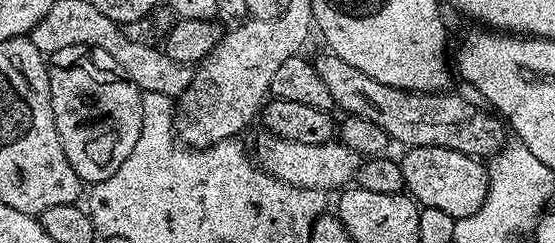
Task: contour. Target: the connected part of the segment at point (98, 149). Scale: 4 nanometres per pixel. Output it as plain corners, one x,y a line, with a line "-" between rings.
78,45
77,47
61,47
61,51
50,54
47,63
47,74
49,75
49,87
51,88
51,106
53,107
53,119
55,126
59,132
59,138
63,144
63,150
67,156
67,162
73,167
73,171
77,171
80,181
84,183
94,183
105,180
128,158
129,153
137,144
137,135
141,135
141,99
143,93
139,86
131,82
123,75
122,69
119,68
117,59
113,59
113,55
109,55
109,51
101,51
100,49
92,49
90,45

